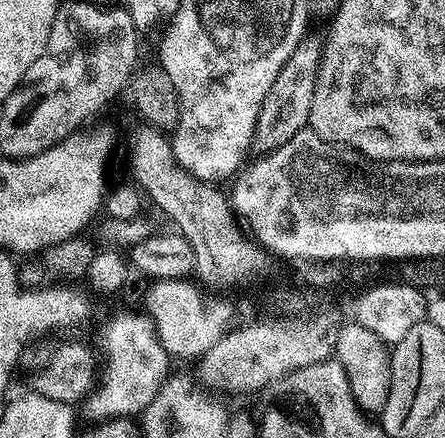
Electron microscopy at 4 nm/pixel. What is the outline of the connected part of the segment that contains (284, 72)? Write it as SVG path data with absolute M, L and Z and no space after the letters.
M313 32L306 33L301 43L287 56L287 64L279 68L279 76L275 76L271 83L271 89L267 96L263 96L263 108L259 108L259 116L255 120L253 129L253 144L251 147L254 155L269 154L275 148L283 148L295 132L306 129L311 116L311 100L315 96L315 84L317 73L321 63L321 51L323 42L320 37L316 38Z

